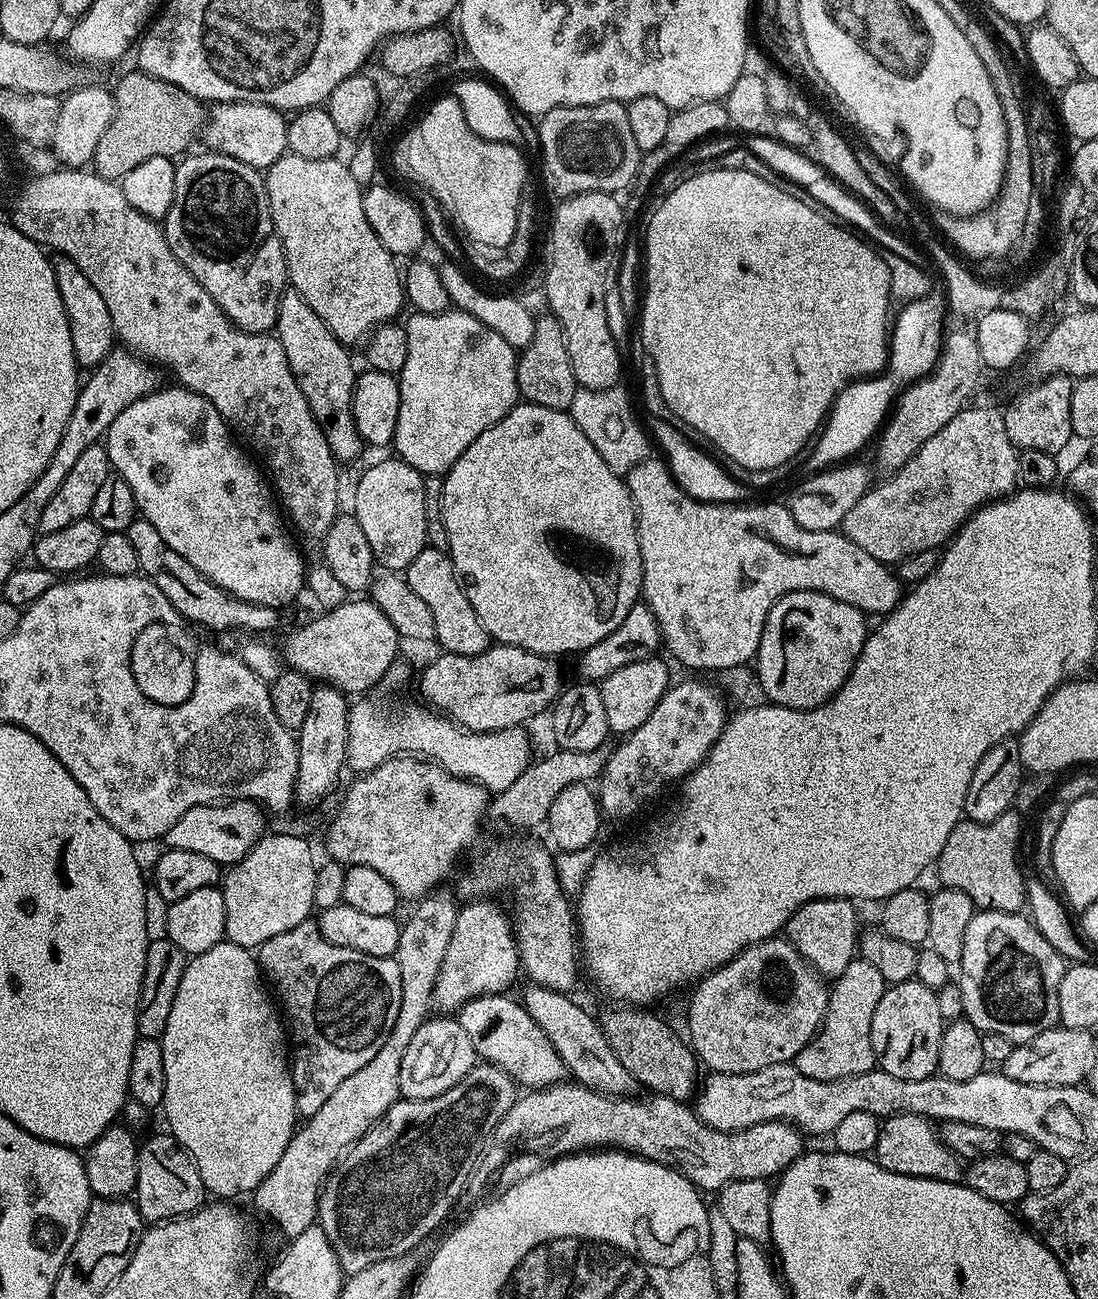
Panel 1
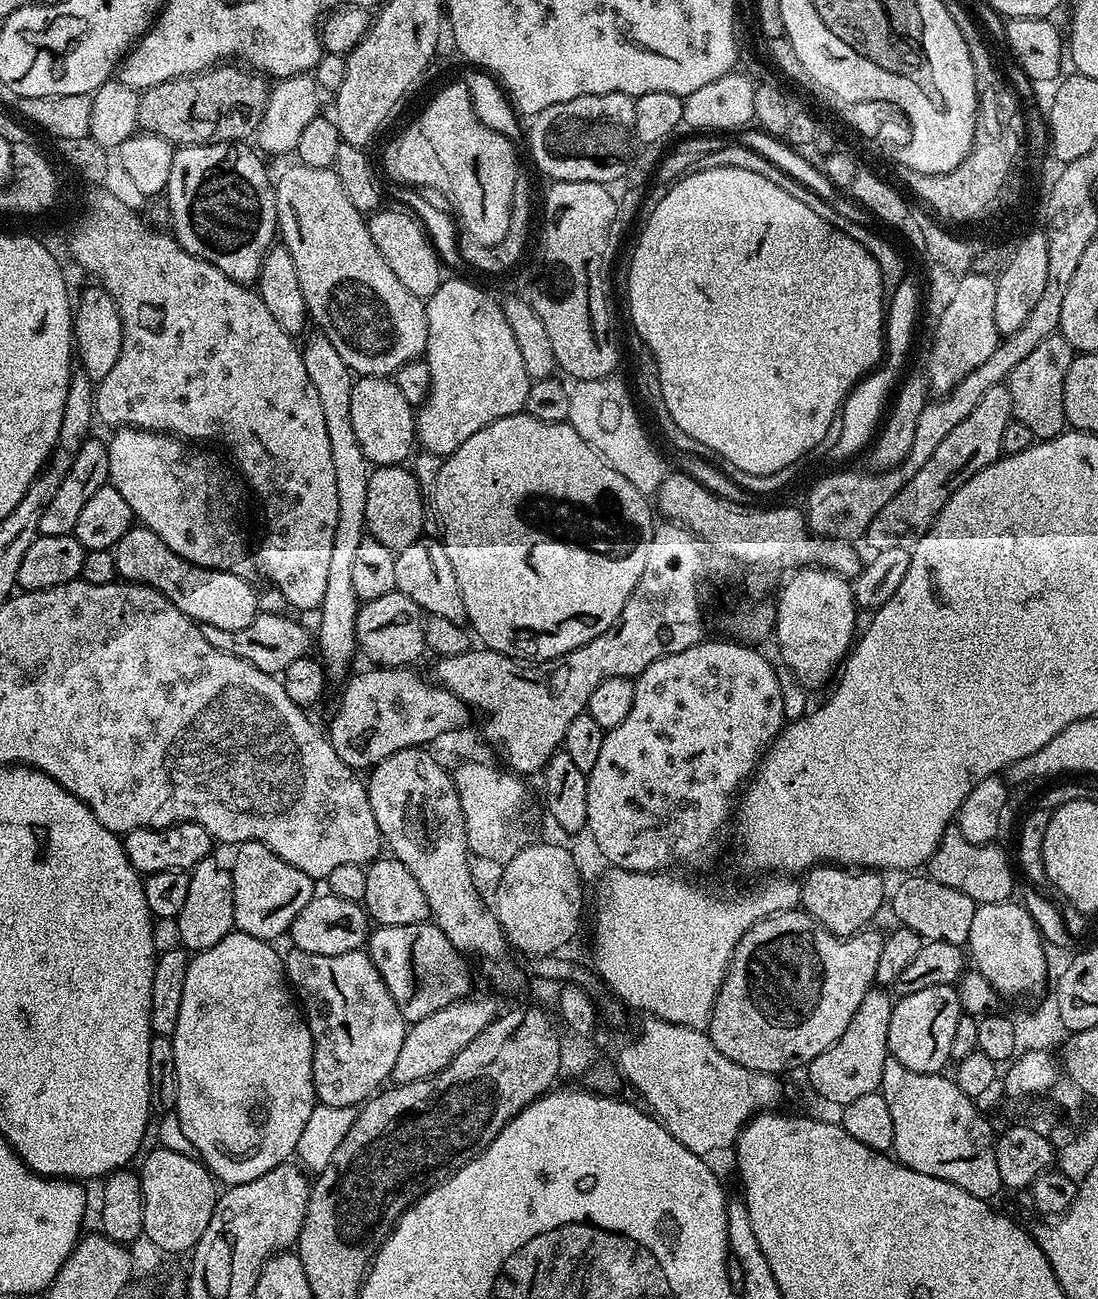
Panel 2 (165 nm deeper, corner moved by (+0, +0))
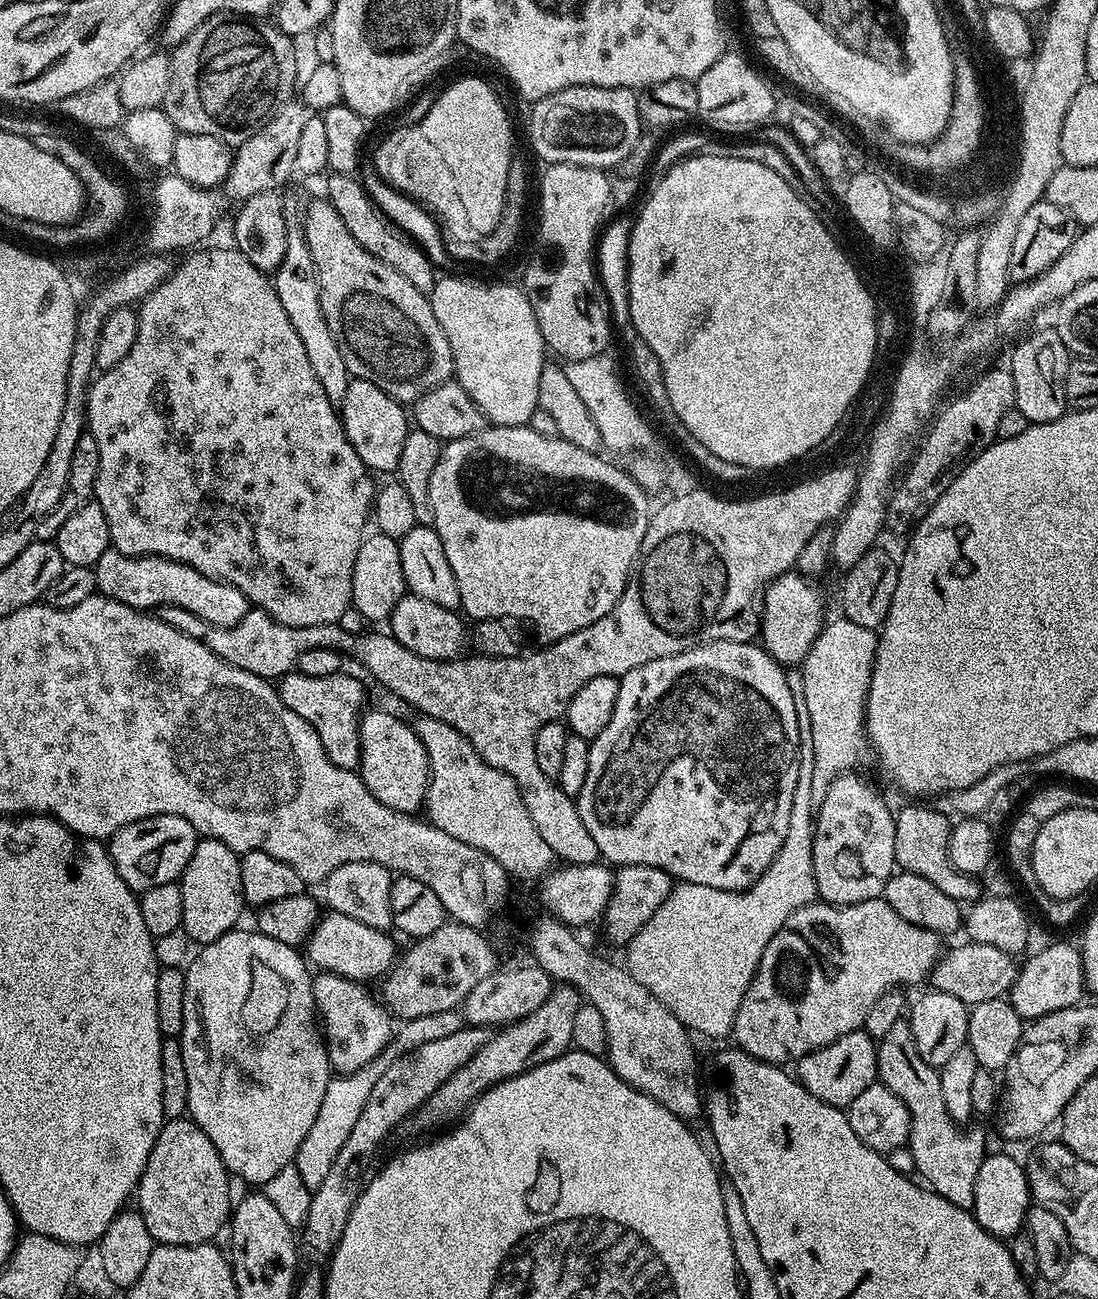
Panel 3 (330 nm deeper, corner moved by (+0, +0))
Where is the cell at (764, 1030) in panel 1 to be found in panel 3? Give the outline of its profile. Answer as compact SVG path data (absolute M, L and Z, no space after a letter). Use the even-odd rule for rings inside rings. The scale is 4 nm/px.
M883 898L839 906L823 902L807 904L805 908L800 908L794 914L790 914L790 918L786 918L782 930L778 930L778 934L774 934L774 938L770 938L770 942L766 942L766 950L762 950L762 958L758 962L758 970L742 998L742 1006L738 1006L731 1039L734 1041L735 1047L750 1054L755 1060L765 1060L767 1064L777 1066L791 1065L793 1062L801 1060L806 1054L816 1052L819 1048L834 1043L835 1040L846 1034L863 1029L866 1013L869 1012L870 1006L874 1006L877 998L882 998L884 992L895 989L897 986L904 986L900 984L920 984L923 980L925 983L931 977L932 970L942 955L940 944L942 944L941 937L937 936L935 932L906 922L906 918L894 914L894 910Z

